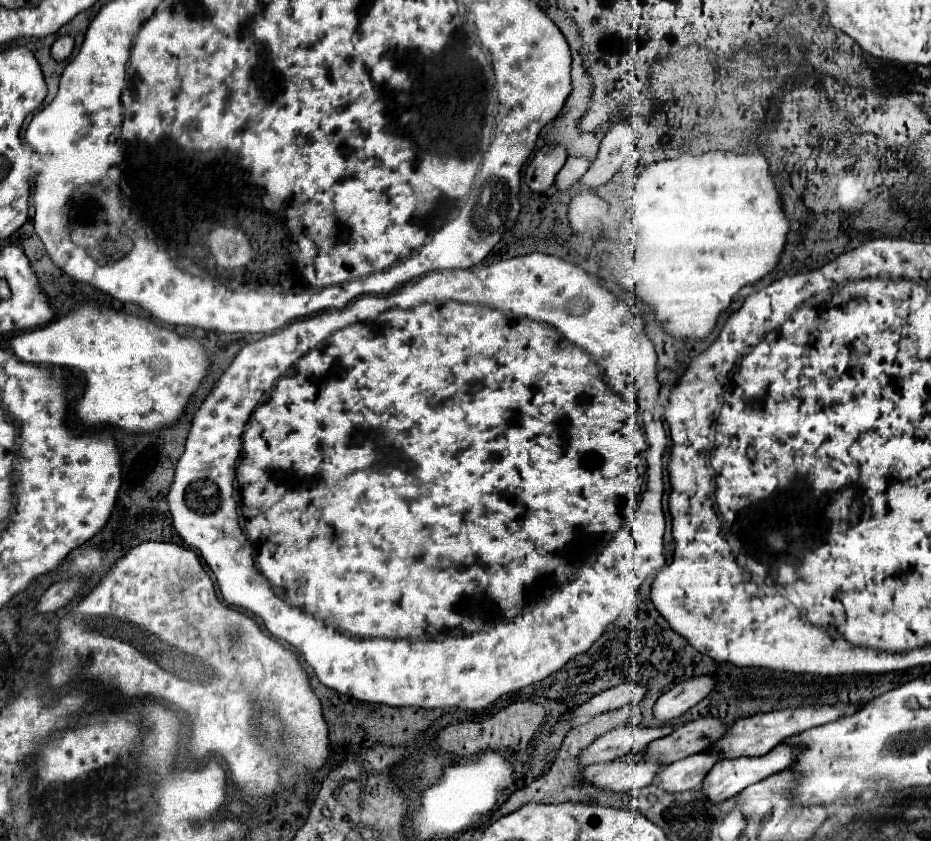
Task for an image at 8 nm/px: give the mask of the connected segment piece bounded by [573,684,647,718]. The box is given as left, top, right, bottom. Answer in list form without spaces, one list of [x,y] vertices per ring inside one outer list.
[[[619,684],[615,688],[603,690],[601,694],[593,696],[591,700],[587,700],[583,706],[573,710],[575,718],[581,716],[595,716],[595,714],[603,714],[609,710],[617,710],[625,704],[635,704],[645,696],[647,688],[645,686],[635,686],[635,684]]]

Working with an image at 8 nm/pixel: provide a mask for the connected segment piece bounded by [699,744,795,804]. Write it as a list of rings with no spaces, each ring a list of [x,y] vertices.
[[[779,744],[775,746],[775,750],[771,750],[767,756],[761,756],[761,758],[735,758],[735,760],[721,760],[717,762],[711,772],[707,774],[707,778],[703,780],[699,792],[703,794],[705,800],[709,800],[711,804],[721,804],[723,800],[739,794],[743,788],[759,782],[759,780],[765,780],[767,776],[775,774],[775,772],[781,772],[785,770],[787,766],[791,766],[791,762],[795,760],[795,752],[793,748],[789,748],[787,744]]]

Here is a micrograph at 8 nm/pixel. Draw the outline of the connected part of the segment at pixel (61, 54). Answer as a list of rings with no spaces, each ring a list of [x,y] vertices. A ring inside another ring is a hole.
[[[61,36],[61,38],[57,38],[55,40],[55,44],[51,46],[51,56],[57,60],[57,62],[61,62],[61,60],[65,60],[65,58],[69,58],[69,54],[73,52],[73,38],[71,36]]]

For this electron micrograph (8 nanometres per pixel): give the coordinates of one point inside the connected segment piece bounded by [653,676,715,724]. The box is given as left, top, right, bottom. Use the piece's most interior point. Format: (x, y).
(678, 700)

